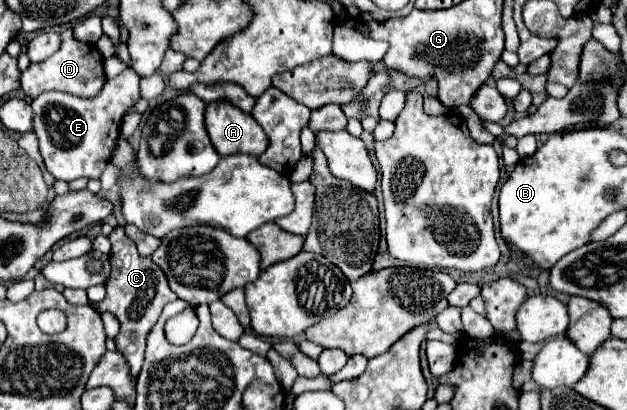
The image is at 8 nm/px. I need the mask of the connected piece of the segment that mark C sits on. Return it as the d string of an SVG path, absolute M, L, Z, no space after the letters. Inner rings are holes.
M116 227L110 233L108 239L112 243L112 251L110 251L112 271L110 271L110 277L106 281L106 297L104 297L104 301L100 301L92 307L98 309L98 313L110 311L118 317L120 333L114 339L116 349L126 355L132 375L138 377L140 367L142 367L142 359L144 359L148 331L158 321L158 317L162 313L162 307L170 301L176 301L178 297L168 287L168 279L164 277L164 271L152 261L152 257L140 257L138 255L136 243L124 233L124 227Z

